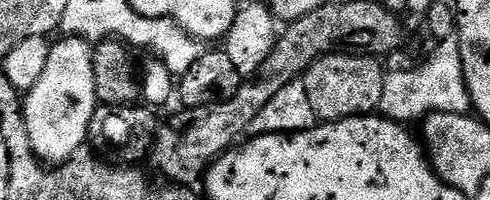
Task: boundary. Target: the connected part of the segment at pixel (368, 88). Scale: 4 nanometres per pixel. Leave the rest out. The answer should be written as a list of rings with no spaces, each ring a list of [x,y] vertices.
[[[332,53],[328,57],[320,57],[302,75],[302,82],[306,87],[307,98],[314,109],[317,122],[341,121],[351,117],[366,117],[375,114],[382,103],[382,91],[386,69],[381,62],[374,57],[365,57],[355,53]]]

